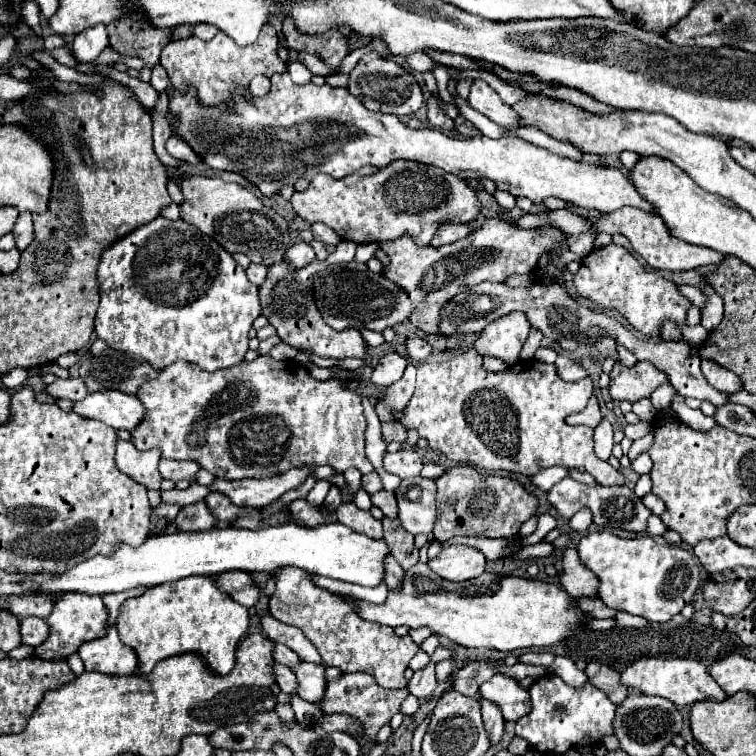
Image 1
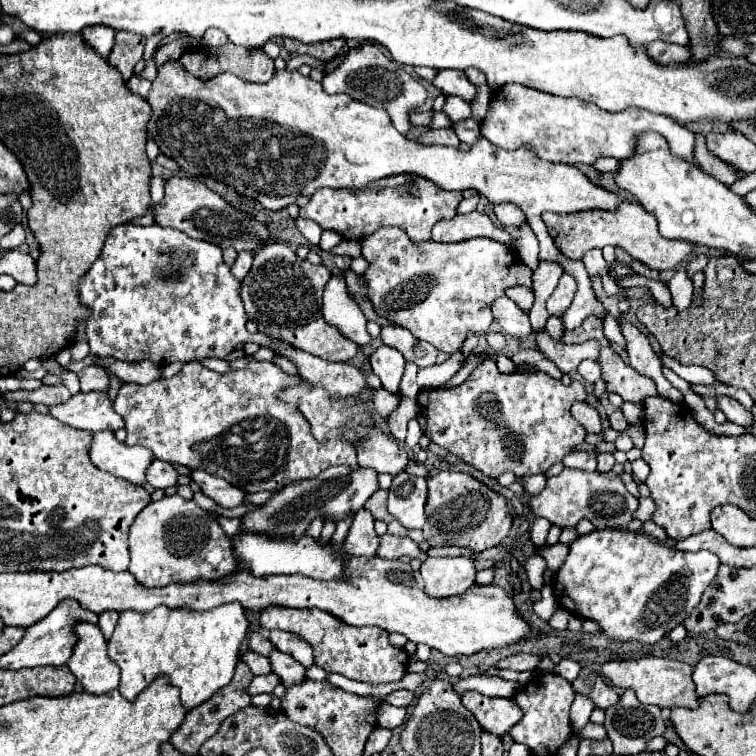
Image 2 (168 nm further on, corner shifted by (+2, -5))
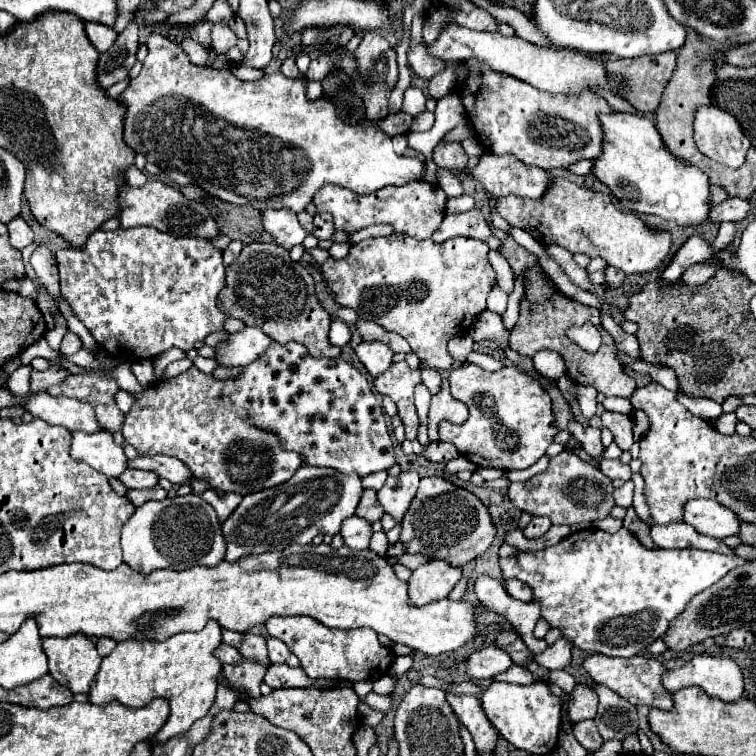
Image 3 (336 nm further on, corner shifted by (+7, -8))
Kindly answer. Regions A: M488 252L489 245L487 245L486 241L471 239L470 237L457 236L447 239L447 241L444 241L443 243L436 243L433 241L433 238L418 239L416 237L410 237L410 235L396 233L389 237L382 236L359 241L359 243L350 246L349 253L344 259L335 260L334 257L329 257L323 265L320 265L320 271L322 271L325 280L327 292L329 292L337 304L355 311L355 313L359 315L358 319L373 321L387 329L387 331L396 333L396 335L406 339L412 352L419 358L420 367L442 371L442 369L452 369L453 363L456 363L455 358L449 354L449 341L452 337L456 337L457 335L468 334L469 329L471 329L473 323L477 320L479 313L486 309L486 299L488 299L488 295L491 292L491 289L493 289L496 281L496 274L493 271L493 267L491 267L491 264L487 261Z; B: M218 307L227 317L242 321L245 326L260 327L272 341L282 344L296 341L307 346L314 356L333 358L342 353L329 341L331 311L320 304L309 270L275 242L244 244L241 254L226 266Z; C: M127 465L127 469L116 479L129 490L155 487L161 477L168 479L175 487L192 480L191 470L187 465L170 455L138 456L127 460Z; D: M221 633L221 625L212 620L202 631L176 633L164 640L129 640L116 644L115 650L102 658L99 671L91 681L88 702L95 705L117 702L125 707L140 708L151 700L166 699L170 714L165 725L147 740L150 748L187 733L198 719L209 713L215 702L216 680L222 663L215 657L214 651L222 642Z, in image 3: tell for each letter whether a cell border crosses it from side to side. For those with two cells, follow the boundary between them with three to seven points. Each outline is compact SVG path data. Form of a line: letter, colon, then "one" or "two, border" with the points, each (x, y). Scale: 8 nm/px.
A: one
B: one
C: two, border (128, 467), (152, 471), (160, 477)
D: one

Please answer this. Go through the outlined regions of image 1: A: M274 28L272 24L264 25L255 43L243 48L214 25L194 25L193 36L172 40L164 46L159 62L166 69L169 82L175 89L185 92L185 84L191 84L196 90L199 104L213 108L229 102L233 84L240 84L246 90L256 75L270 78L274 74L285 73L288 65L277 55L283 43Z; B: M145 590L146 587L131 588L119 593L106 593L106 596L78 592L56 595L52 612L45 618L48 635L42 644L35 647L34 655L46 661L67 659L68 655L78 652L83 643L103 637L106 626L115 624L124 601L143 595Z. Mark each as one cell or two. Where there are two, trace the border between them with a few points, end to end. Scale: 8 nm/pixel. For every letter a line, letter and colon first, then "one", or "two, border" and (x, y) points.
A: two, border (219, 32), (206, 40), (193, 37)
B: two, border (102, 596), (101, 600), (107, 611), (106, 621), (108, 623)

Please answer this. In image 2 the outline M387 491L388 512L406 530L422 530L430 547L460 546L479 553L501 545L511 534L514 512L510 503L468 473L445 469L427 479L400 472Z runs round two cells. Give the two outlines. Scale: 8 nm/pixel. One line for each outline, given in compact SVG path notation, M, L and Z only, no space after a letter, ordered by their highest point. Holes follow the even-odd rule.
M452 469L430 475L427 485L426 523L422 532L430 547L460 546L479 553L508 540L513 527L514 512L504 495L468 473Z
M400 472L393 476L387 499L387 509L406 530L423 530L428 503L427 478Z

